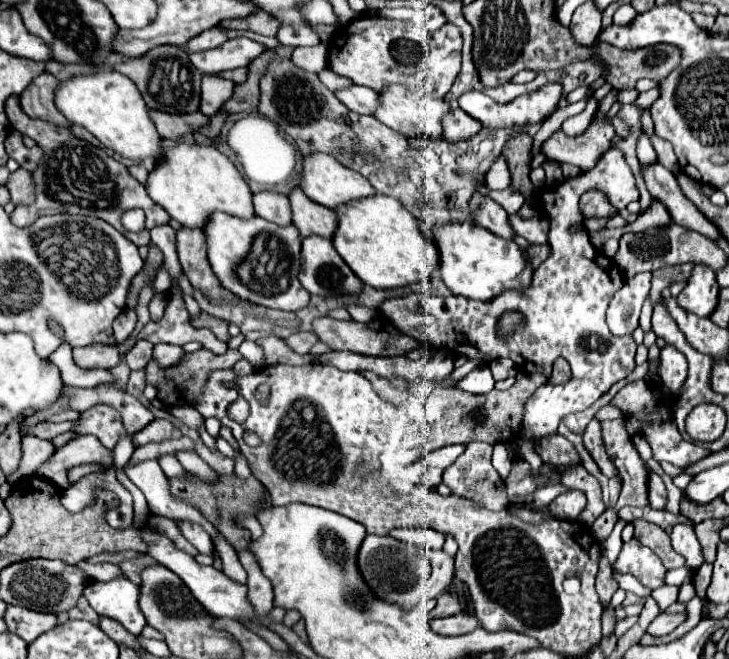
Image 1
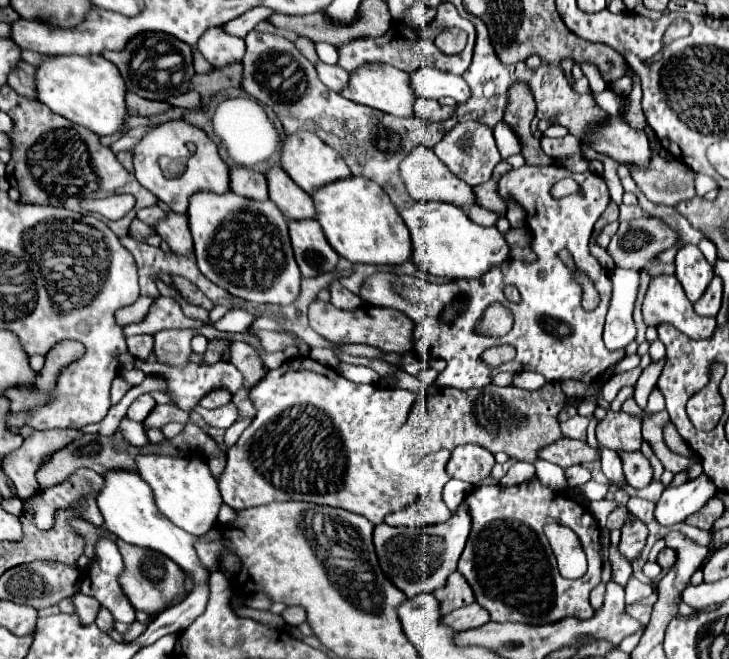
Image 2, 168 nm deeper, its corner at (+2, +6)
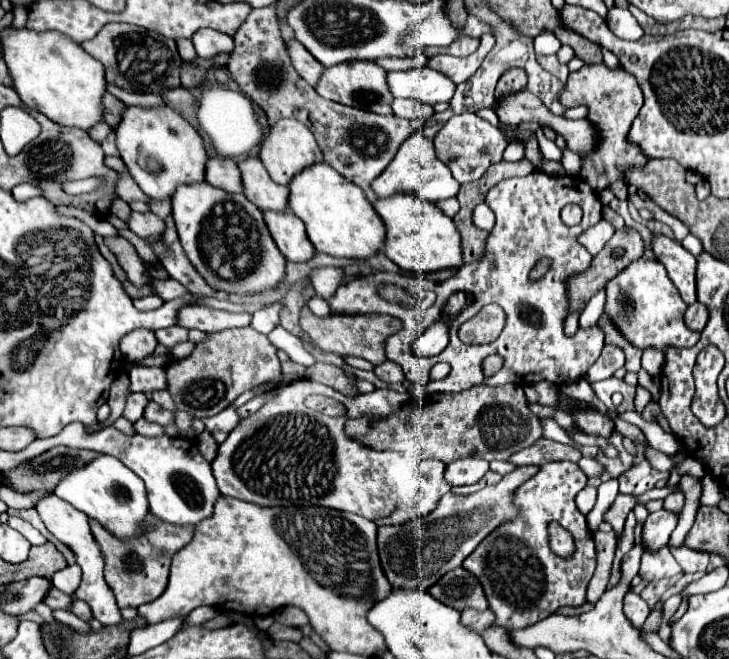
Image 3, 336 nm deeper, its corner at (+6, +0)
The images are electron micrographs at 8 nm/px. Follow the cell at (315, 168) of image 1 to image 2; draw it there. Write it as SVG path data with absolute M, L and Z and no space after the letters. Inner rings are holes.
M294 132L286 138L284 148L282 148L282 168L308 194L314 194L318 188L322 188L330 182L338 182L338 180L344 180L344 178L352 176L350 168L340 158L340 154L336 154L336 150L332 150L328 144L324 144L312 132Z

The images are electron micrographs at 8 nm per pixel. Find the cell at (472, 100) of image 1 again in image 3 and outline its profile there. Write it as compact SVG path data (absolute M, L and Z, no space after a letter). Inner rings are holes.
M410 68L410 70L390 70L386 72L386 82L396 98L416 98L426 104L450 102L456 84L432 70L432 68Z

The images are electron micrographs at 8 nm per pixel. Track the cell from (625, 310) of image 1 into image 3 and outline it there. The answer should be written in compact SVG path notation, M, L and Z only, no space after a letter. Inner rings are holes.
M606 346L600 354L600 358L596 360L596 364L586 372L586 380L588 382L596 382L596 380L606 380L610 378L618 368L624 366L624 352L620 348L612 348Z

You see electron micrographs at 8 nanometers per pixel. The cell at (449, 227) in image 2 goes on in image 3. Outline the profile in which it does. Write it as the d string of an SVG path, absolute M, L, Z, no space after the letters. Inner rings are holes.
M396 194L388 198L378 198L372 206L386 228L386 238L380 252L388 256L394 264L398 264L402 270L436 272L442 268L462 266L460 234L452 218L448 218L432 202L420 200L420 196L412 194Z

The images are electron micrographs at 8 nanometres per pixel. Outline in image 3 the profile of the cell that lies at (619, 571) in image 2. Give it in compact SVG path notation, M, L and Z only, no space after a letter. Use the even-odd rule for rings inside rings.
M628 592L626 598L624 598L624 614L626 614L626 618L630 620L630 624L632 624L636 630L640 630L642 624L644 624L644 620L646 620L648 614L650 614L650 608L648 608L648 604L646 604L638 594Z

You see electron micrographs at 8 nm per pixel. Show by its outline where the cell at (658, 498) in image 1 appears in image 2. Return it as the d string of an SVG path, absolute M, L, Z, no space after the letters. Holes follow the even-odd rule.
M642 452L636 454L620 454L622 464L624 464L624 476L626 482L632 488L646 488L652 482L652 466L648 458Z

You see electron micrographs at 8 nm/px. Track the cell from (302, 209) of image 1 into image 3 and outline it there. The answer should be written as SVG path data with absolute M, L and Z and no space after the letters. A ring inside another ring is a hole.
M246 158L238 162L242 172L242 194L252 200L260 210L284 212L288 208L288 188L272 182L260 158Z

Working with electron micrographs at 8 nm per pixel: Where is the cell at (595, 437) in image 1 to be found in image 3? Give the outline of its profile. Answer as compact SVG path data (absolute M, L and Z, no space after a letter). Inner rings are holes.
M540 438L536 440L536 444L512 454L508 458L508 462L512 462L514 466L526 466L526 464L534 464L534 466L544 466L548 462L556 462L556 460L570 460L570 462L578 462L582 458L582 454L578 452L578 448L568 446L568 444L560 444L548 438Z

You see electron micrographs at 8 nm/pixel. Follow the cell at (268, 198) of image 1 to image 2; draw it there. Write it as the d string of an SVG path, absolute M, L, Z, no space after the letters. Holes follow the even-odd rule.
M230 168L230 182L232 182L232 192L264 202L268 200L268 182L266 176L254 170L244 170L244 168Z

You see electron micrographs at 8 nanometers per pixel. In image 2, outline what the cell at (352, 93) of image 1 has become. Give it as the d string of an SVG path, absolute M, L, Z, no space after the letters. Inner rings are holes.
M318 62L316 64L316 70L318 70L318 78L334 92L342 92L346 86L348 86L348 80L350 80L350 74L340 68L340 66L330 66L330 64L324 64L324 62Z

